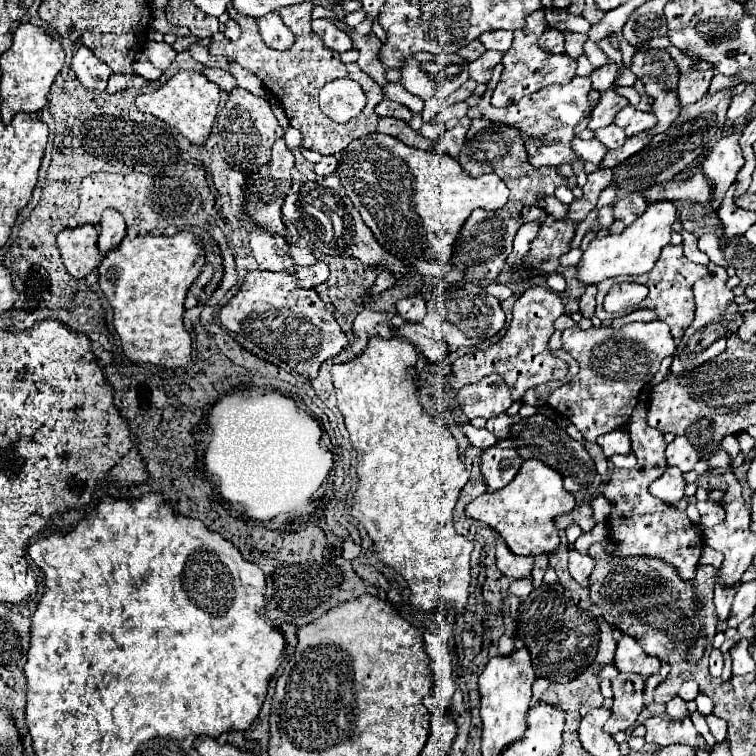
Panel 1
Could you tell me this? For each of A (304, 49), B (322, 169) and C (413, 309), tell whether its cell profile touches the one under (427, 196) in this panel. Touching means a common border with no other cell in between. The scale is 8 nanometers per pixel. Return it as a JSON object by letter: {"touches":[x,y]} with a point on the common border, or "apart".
{"A":{"touches":[353,140]},"B":{"touches":[337,163]},"C":"apart"}

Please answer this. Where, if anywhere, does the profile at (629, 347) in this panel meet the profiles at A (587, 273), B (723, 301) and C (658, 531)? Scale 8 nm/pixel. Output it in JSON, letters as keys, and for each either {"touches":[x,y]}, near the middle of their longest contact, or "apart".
{"A":"apart","B":{"touches":[675,350]},"C":{"touches":[631,413]}}

